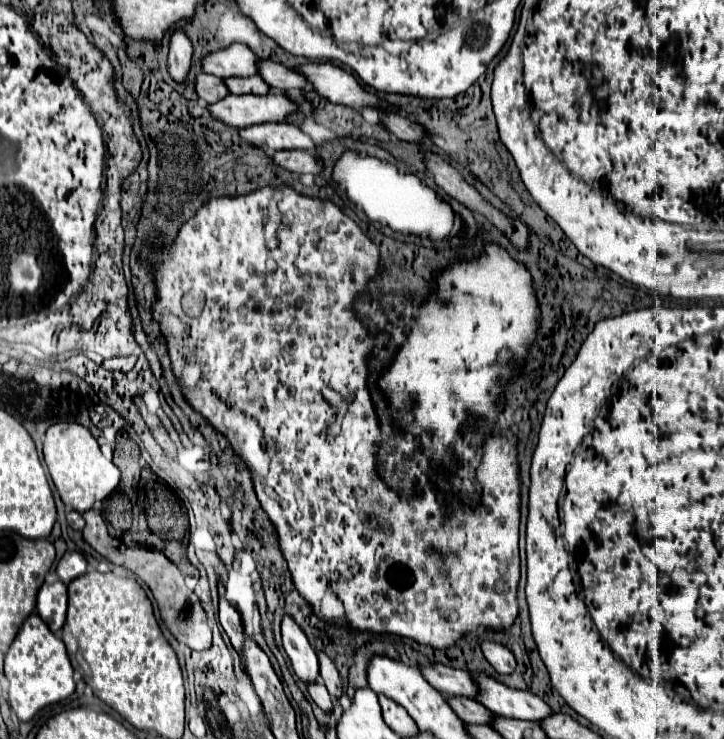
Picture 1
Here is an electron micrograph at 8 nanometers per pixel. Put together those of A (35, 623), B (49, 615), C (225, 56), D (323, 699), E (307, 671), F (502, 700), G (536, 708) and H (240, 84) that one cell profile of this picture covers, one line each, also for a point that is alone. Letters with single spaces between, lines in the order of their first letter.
A
B
C
D
E
F G
H

